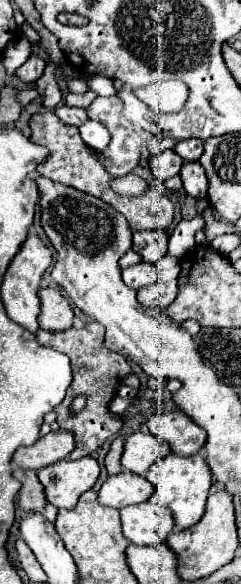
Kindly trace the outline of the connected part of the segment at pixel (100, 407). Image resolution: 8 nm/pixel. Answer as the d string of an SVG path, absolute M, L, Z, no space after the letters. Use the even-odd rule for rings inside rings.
M96 321L86 323L82 329L66 329L60 333L50 333L44 329L36 331L36 339L40 345L48 345L56 351L62 351L70 357L72 363L72 373L74 373L74 381L67 390L64 400L54 411L56 411L56 423L60 425L60 429L66 429L70 433L74 433L76 437L76 449L70 453L70 459L80 459L90 455L92 451L96 451L108 437L118 435L124 427L122 419L116 419L114 415L110 415L110 401L116 397L118 385L122 383L122 379L132 373L130 365L126 363L126 359L110 349L106 349L104 345L104 327ZM78 395L86 395L86 405L82 411L72 413L70 405Z

